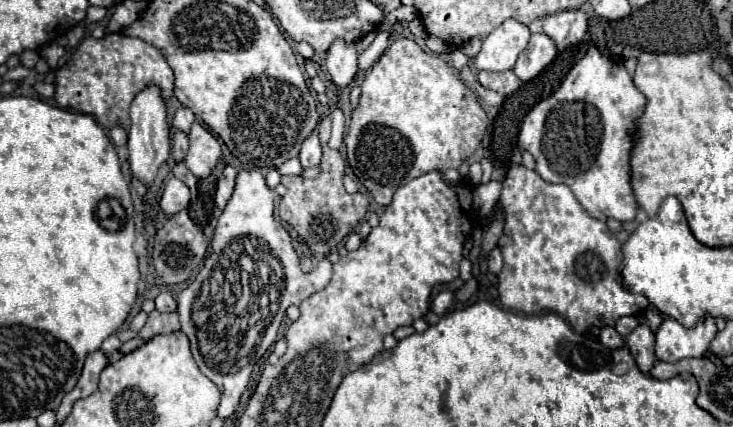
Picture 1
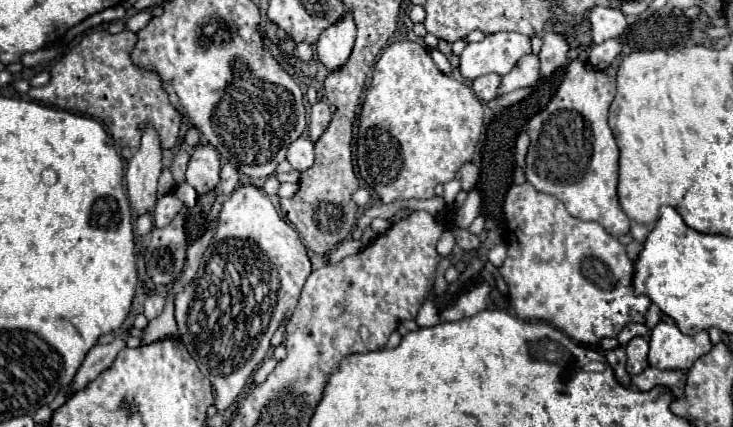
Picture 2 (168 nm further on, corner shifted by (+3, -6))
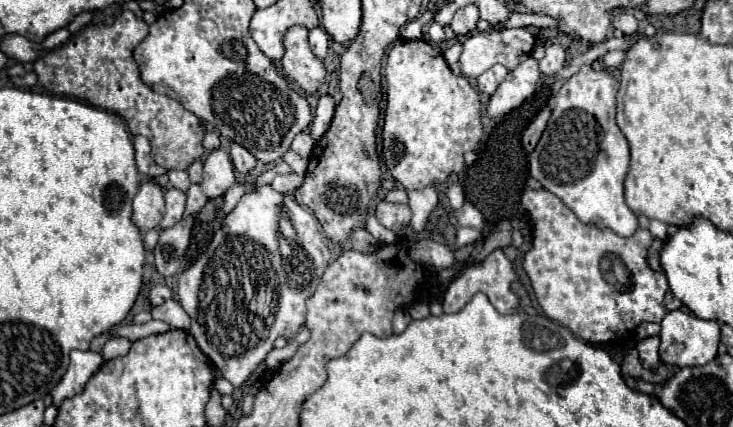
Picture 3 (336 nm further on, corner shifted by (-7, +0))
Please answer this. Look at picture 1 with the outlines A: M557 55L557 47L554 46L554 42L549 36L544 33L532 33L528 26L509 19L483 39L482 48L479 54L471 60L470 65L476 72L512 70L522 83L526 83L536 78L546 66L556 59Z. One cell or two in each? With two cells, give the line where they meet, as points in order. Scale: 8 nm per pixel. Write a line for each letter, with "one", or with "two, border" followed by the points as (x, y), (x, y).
A: two, border (531, 32), (527, 45), (518, 54), (512, 69)

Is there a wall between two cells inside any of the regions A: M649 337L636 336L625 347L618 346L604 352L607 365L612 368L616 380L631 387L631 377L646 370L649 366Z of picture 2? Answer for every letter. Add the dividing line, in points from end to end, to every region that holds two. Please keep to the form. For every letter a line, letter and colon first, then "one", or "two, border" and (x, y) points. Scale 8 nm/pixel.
A: two, border (625, 347), (626, 371), (631, 376)

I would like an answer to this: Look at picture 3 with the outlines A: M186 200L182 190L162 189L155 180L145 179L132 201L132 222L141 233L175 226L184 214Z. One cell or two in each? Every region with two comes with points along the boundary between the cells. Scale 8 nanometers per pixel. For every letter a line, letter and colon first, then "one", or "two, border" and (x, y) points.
A: two, border (164, 189), (164, 212), (159, 224), (160, 229)

